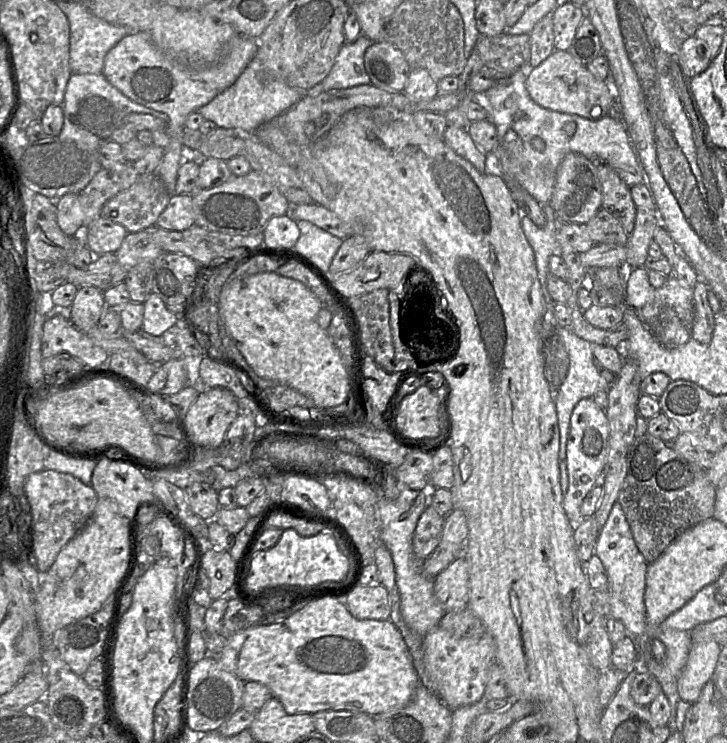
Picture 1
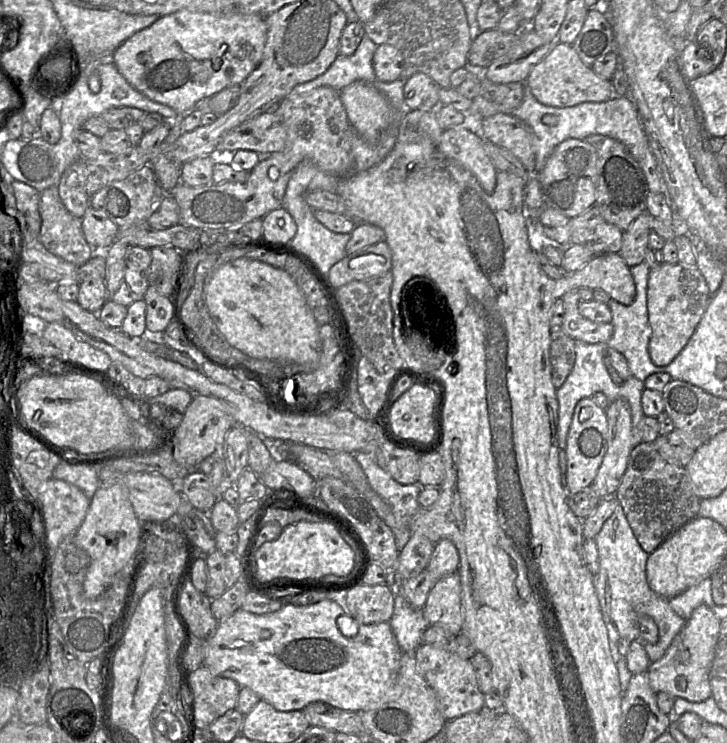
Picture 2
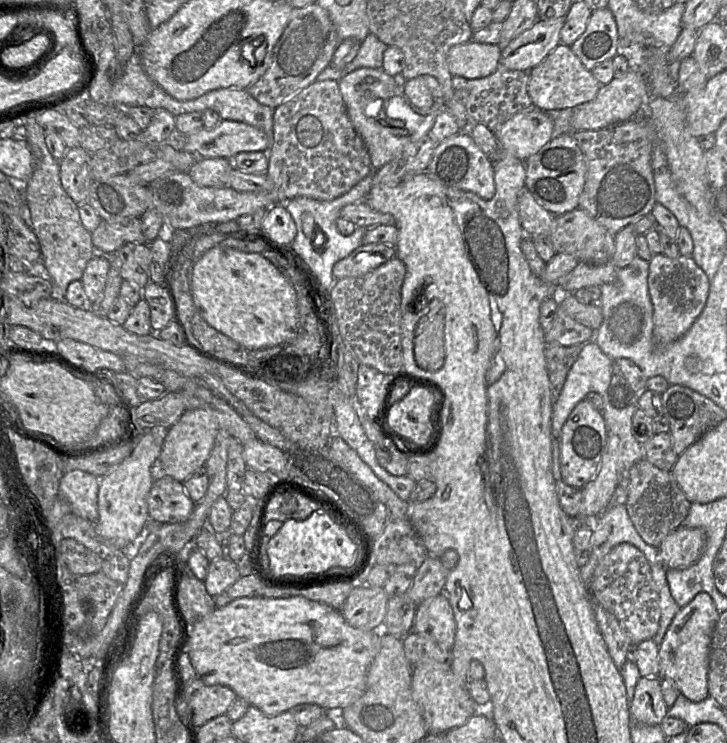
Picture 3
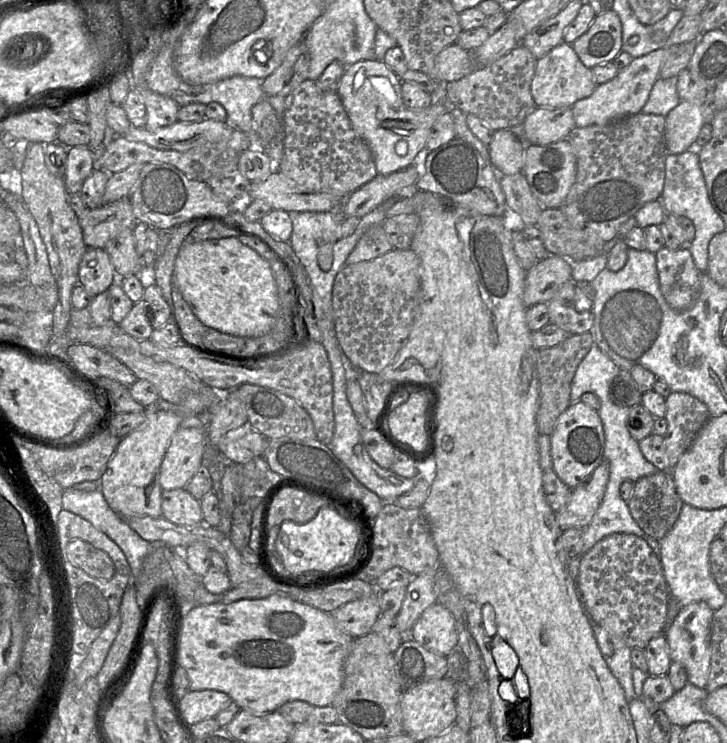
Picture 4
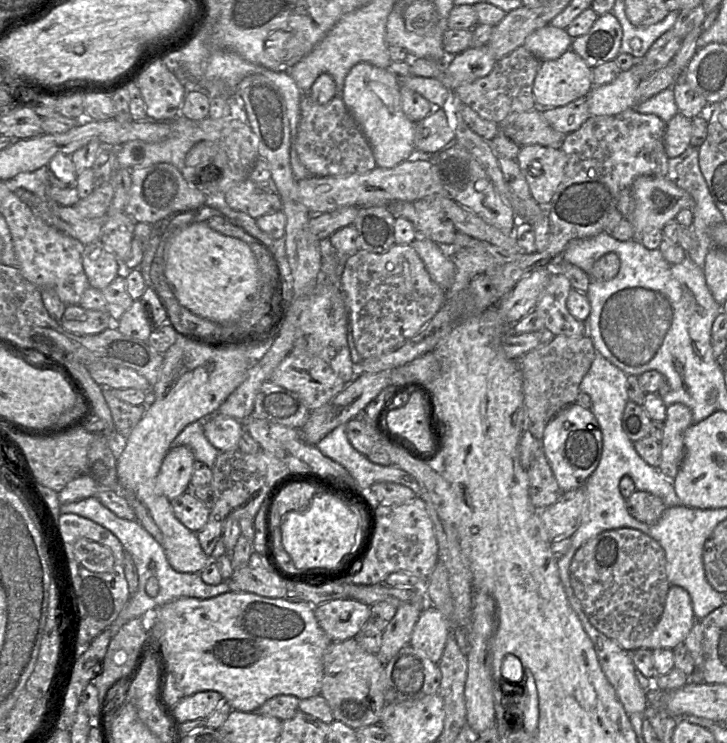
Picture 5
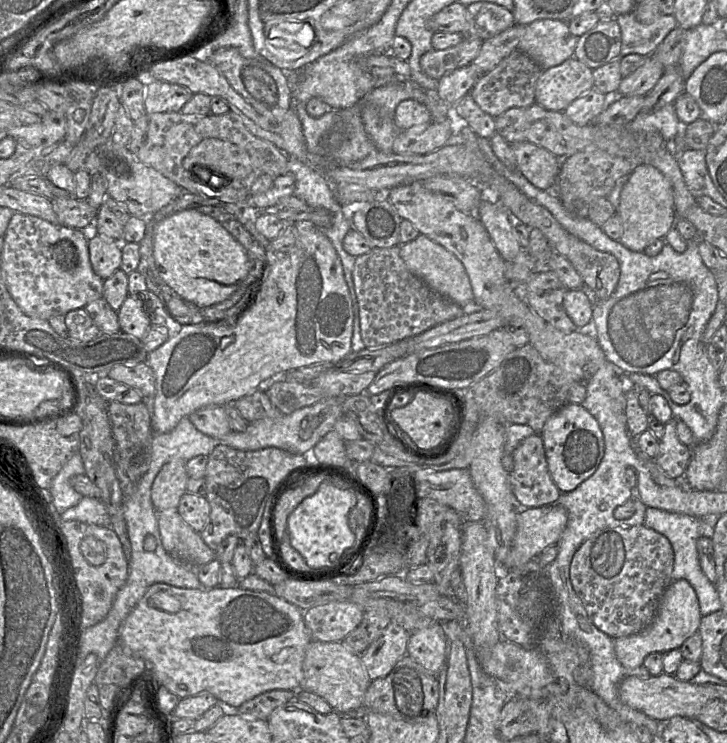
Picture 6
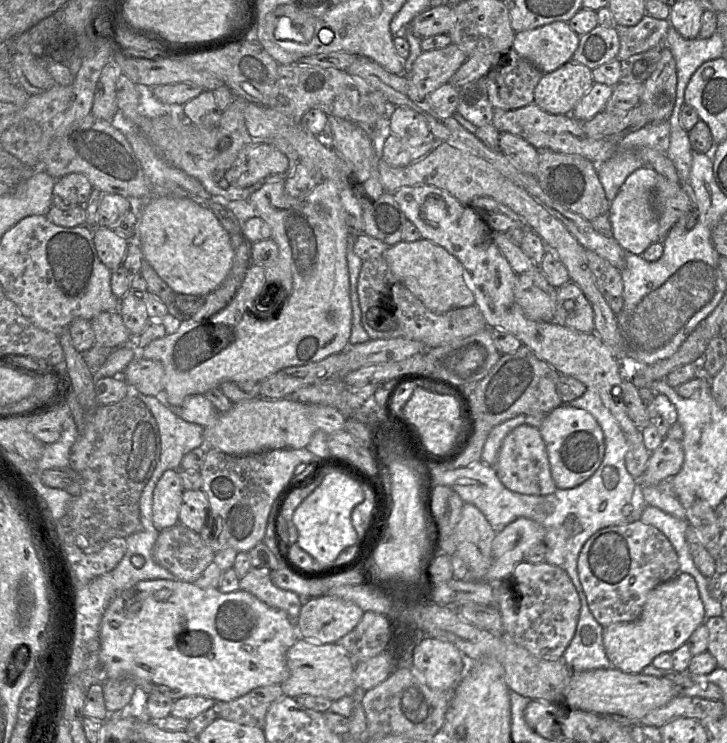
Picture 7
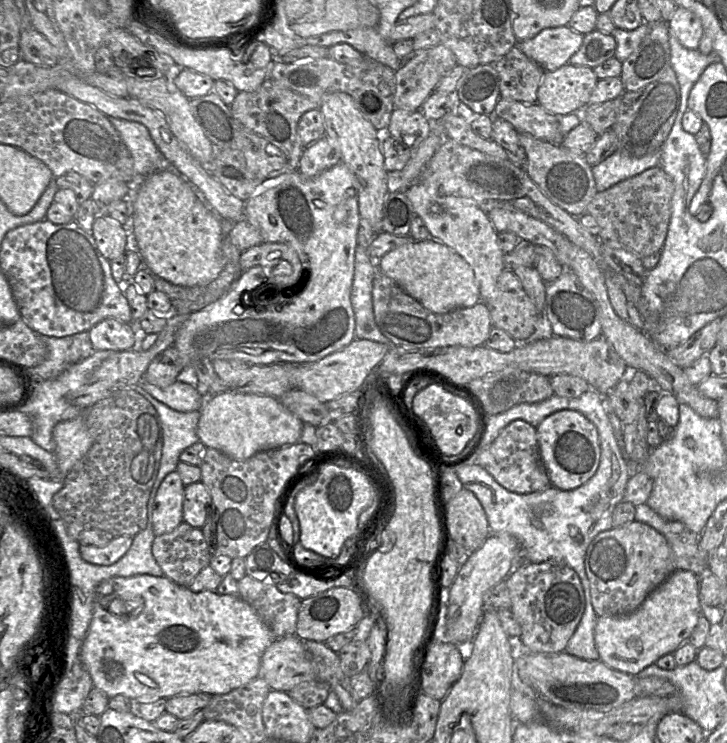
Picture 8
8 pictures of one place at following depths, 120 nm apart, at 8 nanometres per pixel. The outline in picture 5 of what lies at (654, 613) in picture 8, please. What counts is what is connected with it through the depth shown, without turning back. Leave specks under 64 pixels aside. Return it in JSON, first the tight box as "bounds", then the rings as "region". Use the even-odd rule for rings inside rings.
{"bounds":[641,586,696,649],"region":[[[671,586],[662,615],[652,632],[642,642],[641,648],[675,649],[683,645],[696,620],[689,593],[681,587]]]}

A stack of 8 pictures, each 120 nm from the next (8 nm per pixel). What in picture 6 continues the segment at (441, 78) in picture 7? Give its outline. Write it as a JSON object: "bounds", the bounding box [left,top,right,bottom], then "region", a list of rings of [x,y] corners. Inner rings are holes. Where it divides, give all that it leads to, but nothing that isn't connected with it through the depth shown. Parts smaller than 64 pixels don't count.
{"bounds":[420,38,483,80],"region":[[[464,38],[459,44],[445,50],[430,50],[420,59],[421,70],[428,77],[440,80],[443,76],[472,63],[483,40]]]}

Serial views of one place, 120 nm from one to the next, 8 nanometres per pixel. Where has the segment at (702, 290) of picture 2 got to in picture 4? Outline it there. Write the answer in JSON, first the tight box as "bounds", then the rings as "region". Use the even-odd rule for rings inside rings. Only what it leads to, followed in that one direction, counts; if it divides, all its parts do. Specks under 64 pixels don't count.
{"bounds":[655,246,703,311],"region":[[[663,246],[655,256],[660,289],[668,305],[678,311],[690,308],[699,297],[700,276],[703,272],[697,269],[688,247],[682,246],[677,250],[670,250]]]}

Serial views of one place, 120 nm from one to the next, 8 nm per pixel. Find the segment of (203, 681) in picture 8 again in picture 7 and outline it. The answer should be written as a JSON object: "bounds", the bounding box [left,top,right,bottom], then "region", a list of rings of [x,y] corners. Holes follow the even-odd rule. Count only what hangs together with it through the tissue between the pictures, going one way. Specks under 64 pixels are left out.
{"bounds":[100,580,299,702],"region":[[[145,580],[118,593],[105,609],[100,625],[100,658],[104,679],[132,678],[147,694],[160,692],[172,700],[202,696],[229,702],[255,688],[281,684],[288,677],[286,654],[299,638],[296,621],[249,592],[222,593],[180,580]]]}

